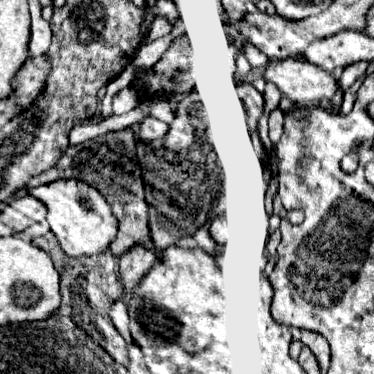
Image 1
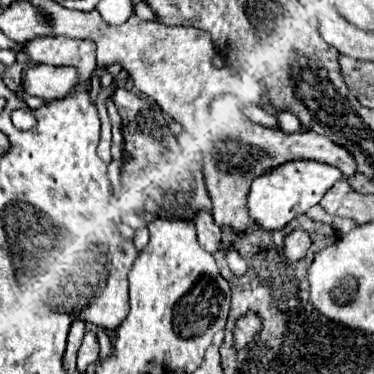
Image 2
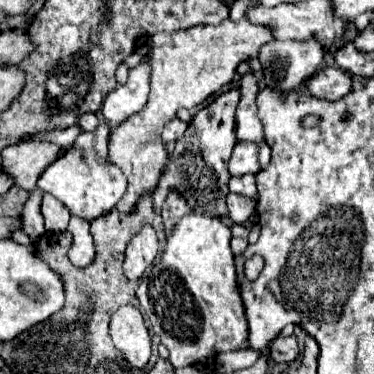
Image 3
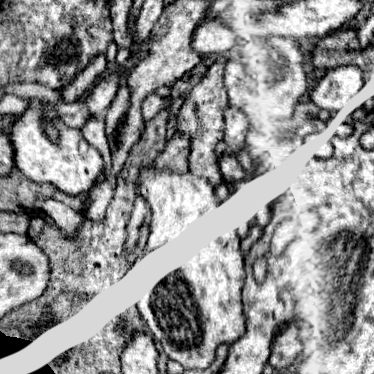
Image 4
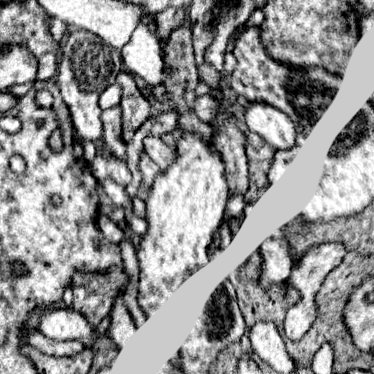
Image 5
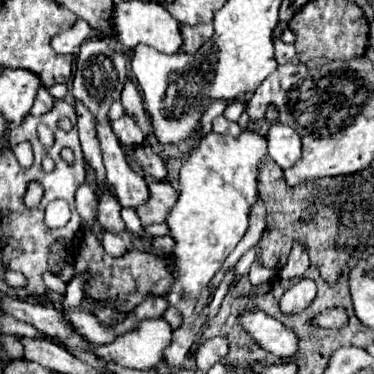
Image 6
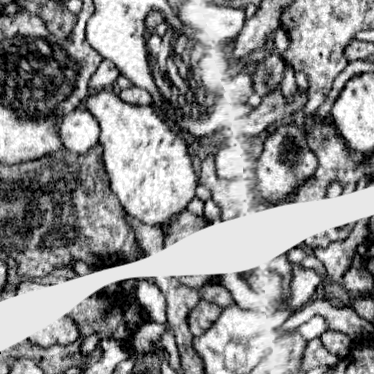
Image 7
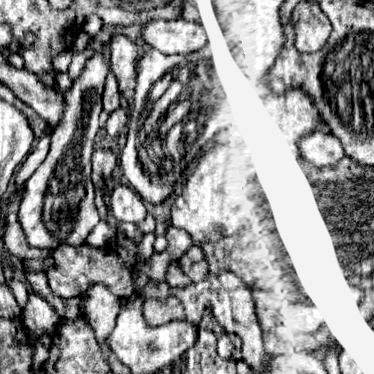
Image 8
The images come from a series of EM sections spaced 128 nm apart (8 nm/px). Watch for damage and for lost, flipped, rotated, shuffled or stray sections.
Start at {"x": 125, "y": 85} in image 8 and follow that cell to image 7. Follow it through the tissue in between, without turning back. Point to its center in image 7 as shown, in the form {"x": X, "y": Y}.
{"x": 257, "y": 29}

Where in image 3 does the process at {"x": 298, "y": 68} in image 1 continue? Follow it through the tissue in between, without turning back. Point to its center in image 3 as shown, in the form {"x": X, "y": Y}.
{"x": 330, "y": 84}

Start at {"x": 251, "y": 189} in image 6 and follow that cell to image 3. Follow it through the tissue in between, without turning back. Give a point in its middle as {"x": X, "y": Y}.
{"x": 192, "y": 299}

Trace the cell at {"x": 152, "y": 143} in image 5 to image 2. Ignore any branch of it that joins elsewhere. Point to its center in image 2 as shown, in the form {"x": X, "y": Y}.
{"x": 209, "y": 235}

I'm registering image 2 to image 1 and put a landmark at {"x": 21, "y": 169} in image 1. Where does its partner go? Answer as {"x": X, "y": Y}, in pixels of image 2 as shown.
{"x": 344, "y": 152}

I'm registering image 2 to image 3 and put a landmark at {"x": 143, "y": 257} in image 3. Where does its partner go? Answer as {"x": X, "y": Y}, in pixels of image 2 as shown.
{"x": 234, "y": 254}

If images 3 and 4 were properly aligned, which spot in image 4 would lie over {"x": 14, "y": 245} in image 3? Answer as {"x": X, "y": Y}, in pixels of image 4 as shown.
{"x": 18, "y": 232}

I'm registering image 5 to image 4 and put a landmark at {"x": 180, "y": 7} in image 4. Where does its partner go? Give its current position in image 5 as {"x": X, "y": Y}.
{"x": 167, "y": 19}

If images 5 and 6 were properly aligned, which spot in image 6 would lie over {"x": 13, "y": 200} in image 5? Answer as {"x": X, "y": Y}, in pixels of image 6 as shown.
{"x": 18, "y": 212}

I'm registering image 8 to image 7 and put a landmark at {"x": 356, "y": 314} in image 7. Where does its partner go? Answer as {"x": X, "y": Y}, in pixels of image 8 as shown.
{"x": 12, "y": 314}

